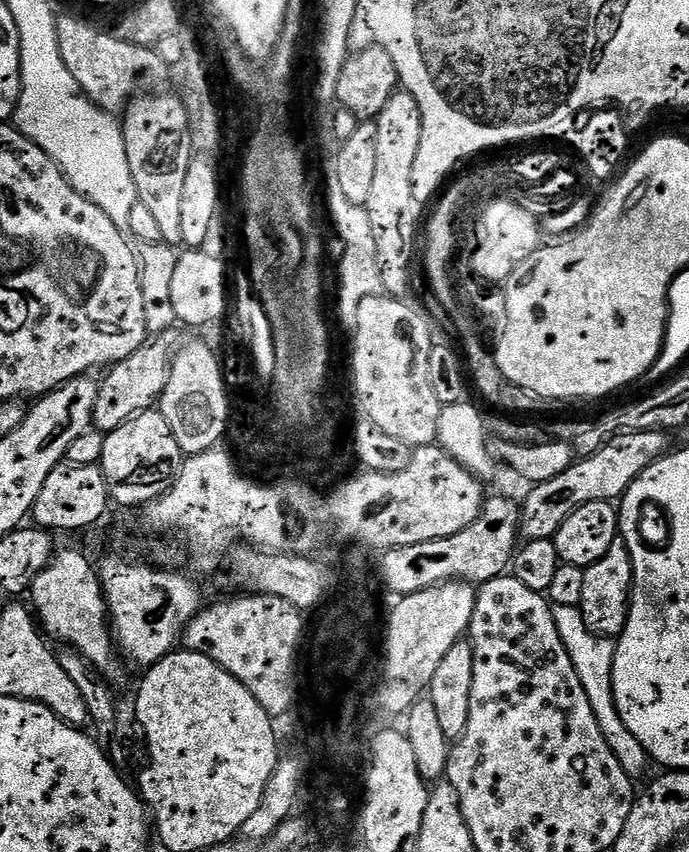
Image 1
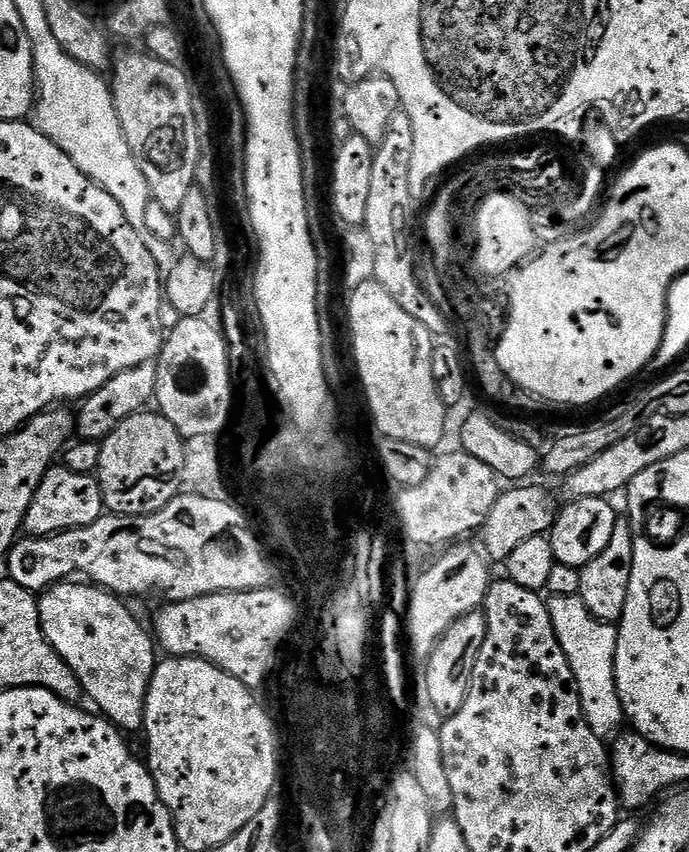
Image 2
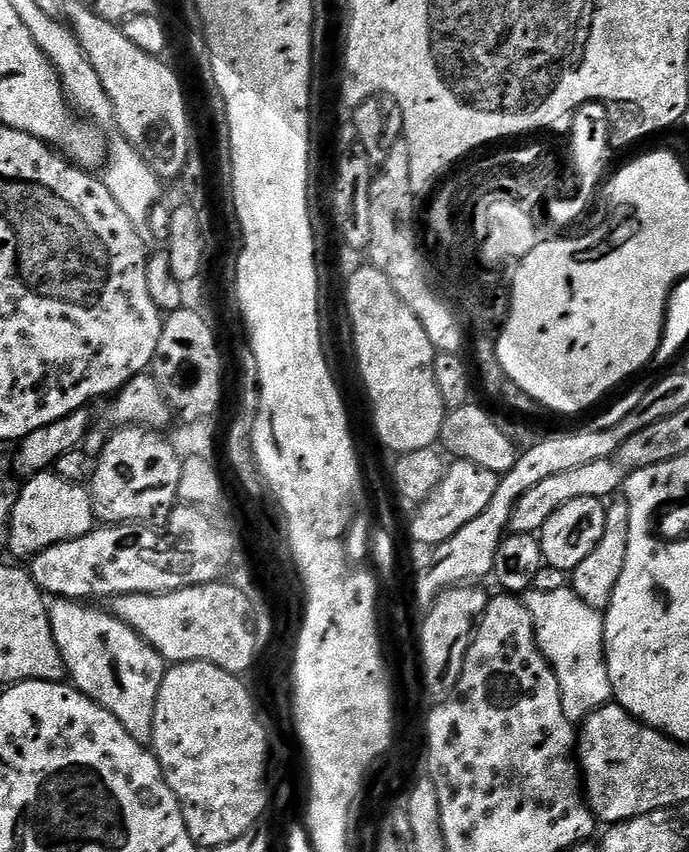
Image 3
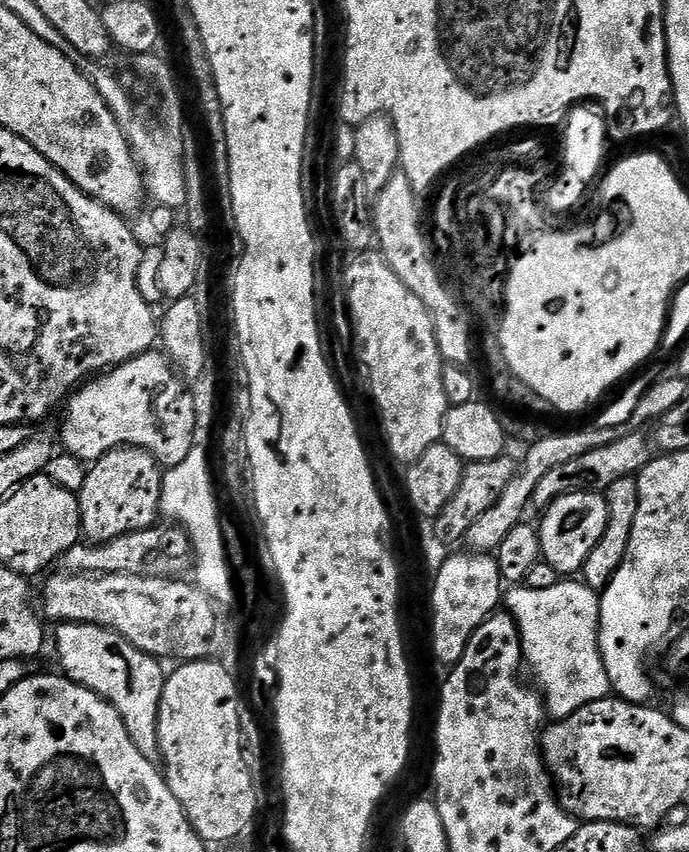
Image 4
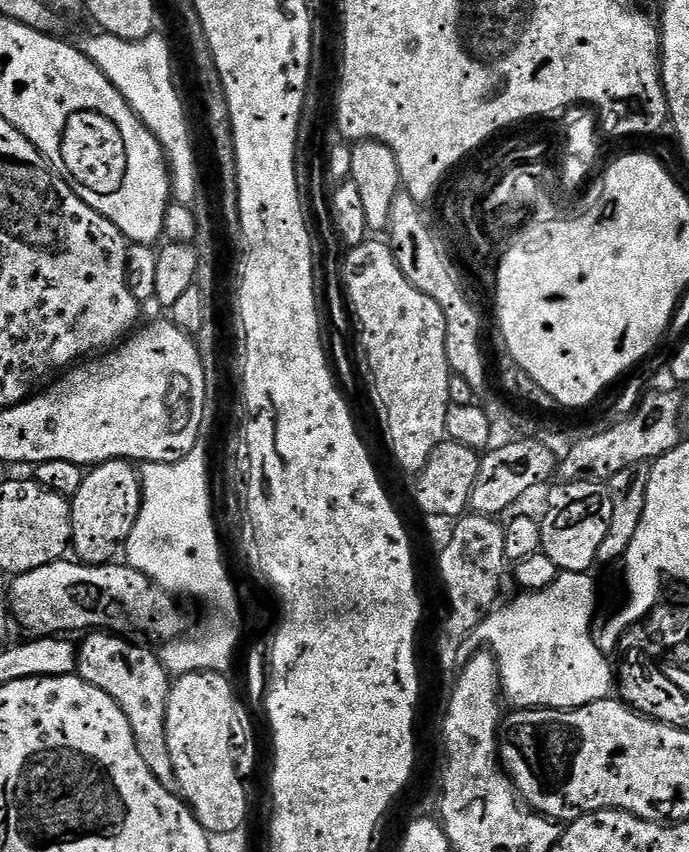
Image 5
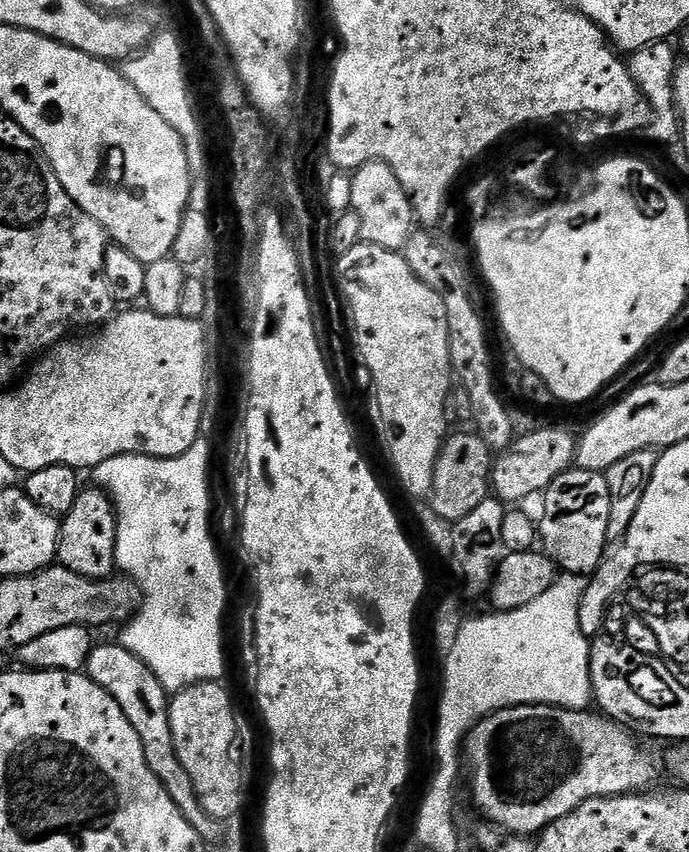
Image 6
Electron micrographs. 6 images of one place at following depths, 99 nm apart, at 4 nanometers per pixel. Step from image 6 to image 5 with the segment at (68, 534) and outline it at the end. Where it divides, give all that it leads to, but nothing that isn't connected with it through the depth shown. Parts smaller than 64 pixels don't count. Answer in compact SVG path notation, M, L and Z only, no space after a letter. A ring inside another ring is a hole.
M108 460L97 464L85 475L78 494L70 498L72 506L71 551L81 564L111 564L121 555L124 544L134 530L134 522L140 513L140 474L129 461Z

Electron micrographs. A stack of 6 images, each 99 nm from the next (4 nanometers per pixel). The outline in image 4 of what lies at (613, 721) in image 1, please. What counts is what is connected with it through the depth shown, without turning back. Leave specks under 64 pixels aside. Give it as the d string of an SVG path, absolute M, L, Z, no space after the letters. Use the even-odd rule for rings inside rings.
M576 578L561 579L559 584L546 590L512 586L506 592L506 608L520 628L520 644L524 648L526 668L532 671L532 676L536 679L535 687L543 695L549 717L569 716L582 710L582 706L603 700L609 695L608 675L600 653L600 596L597 589Z

